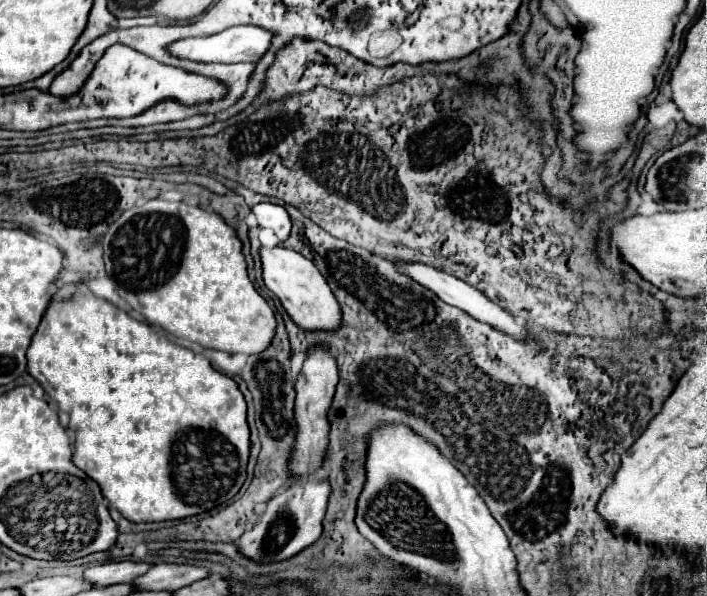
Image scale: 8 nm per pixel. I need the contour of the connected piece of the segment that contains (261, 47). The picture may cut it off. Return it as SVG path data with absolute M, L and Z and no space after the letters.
M239 25L239 27L231 27L231 29L225 29L221 33L207 35L207 37L179 39L175 43L169 43L167 53L179 59L189 59L189 61L199 61L199 63L239 63L239 61L255 63L269 49L269 43L271 43L269 31L261 27L253 27L253 25Z

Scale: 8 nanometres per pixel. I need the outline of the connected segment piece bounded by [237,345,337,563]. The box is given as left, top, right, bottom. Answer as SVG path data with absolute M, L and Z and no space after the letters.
M313 345L307 351L303 369L295 383L297 441L295 441L295 453L289 463L289 469L293 473L293 483L283 495L277 495L267 503L261 521L253 529L245 531L237 541L239 553L251 561L279 563L291 559L303 549L307 549L311 543L315 543L315 539L321 535L321 519L325 515L325 507L329 499L329 483L325 479L317 479L315 471L321 469L327 451L327 431L329 431L327 411L329 411L329 403L333 401L335 385L337 385L335 357L331 355L327 345L321 347Z

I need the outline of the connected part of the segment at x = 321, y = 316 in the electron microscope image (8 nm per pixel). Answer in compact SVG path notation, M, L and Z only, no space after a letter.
M281 245L261 247L259 249L261 265L263 265L263 283L269 291L273 291L291 319L305 329L337 329L341 325L341 309L331 293L327 281L319 273L319 269L305 259L301 253L285 249Z

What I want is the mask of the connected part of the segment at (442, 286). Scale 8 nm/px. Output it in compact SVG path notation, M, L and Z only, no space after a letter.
M395 261L395 267L397 267L397 271L399 271L399 273L403 273L403 275L411 277L415 283L419 283L419 285L423 285L425 289L433 291L433 293L435 293L439 299L443 299L445 303L449 303L449 305L453 305L453 307L459 307L459 309L467 311L471 317L475 317L475 319L479 319L479 321L483 321L483 323L489 323L489 325L493 325L493 327L497 327L497 329L505 331L507 335L513 335L515 339L525 341L525 339L529 337L529 335L527 335L527 325L525 325L525 323L515 321L515 319L513 319L513 315L509 315L507 311L501 311L501 307L497 307L495 303L489 303L489 299L485 299L485 295L481 295L481 291L477 291L477 289L469 287L469 285L467 285L467 283L463 283L461 279L457 279L457 277L453 277L453 275L449 275L449 273L441 271L441 269L429 267L429 265L425 265L425 263Z

